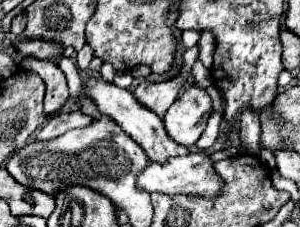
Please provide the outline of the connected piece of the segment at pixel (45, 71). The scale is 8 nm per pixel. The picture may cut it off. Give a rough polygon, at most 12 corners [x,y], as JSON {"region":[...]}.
{"region":[[26,56],[20,68],[46,84],[44,114],[52,116],[68,100],[64,72],[48,60]]}

